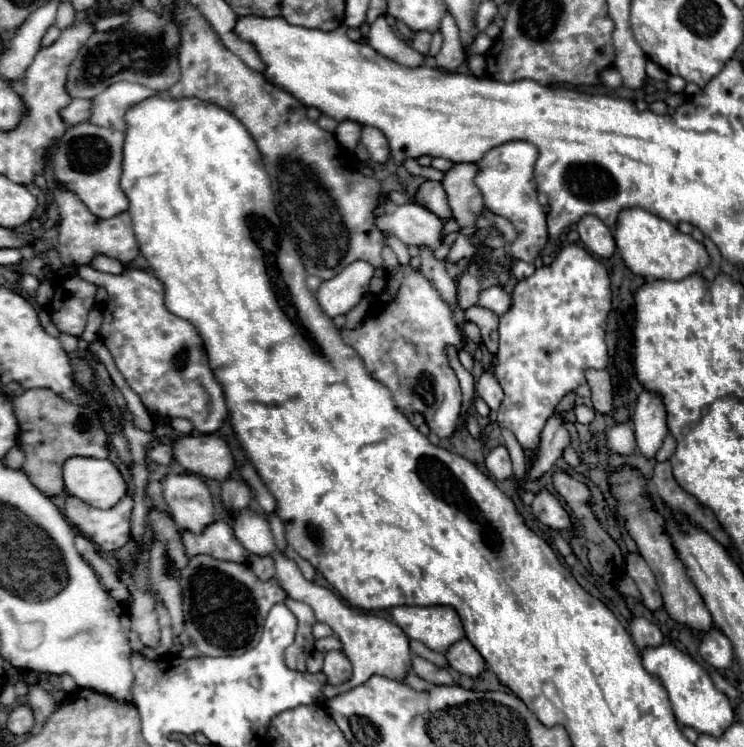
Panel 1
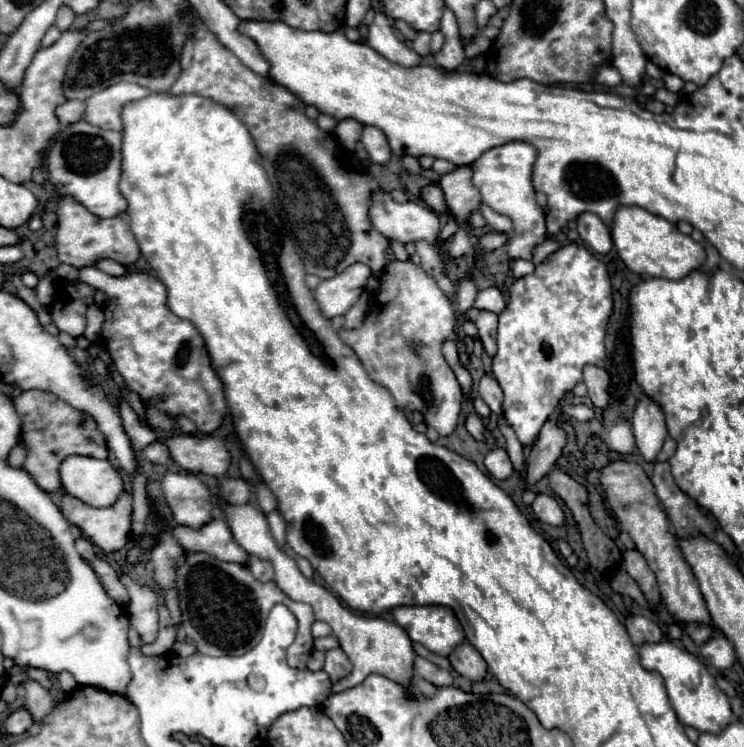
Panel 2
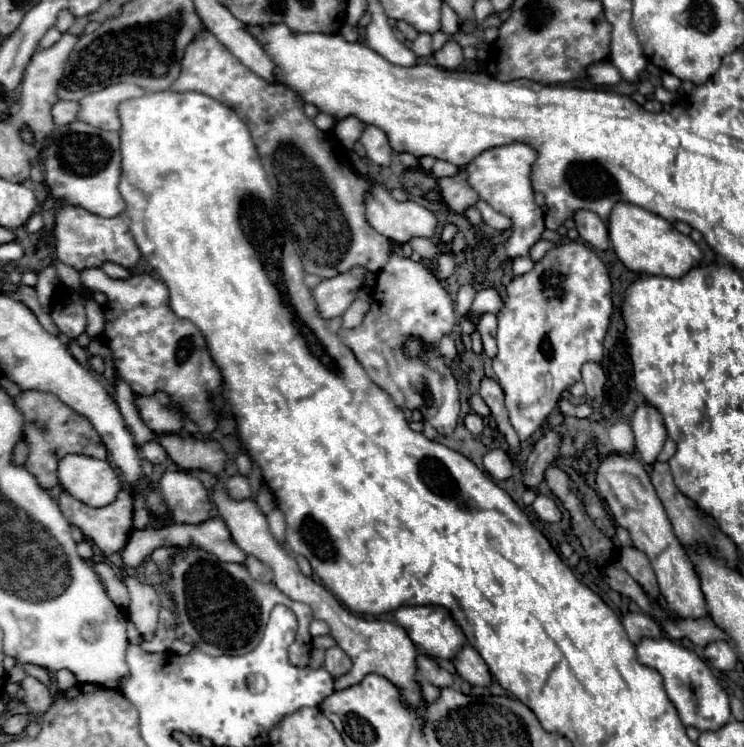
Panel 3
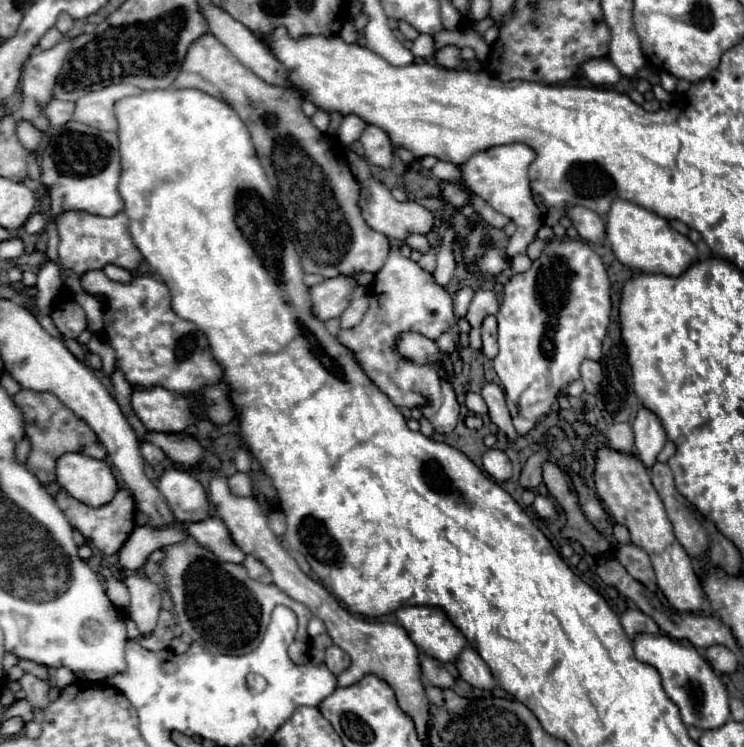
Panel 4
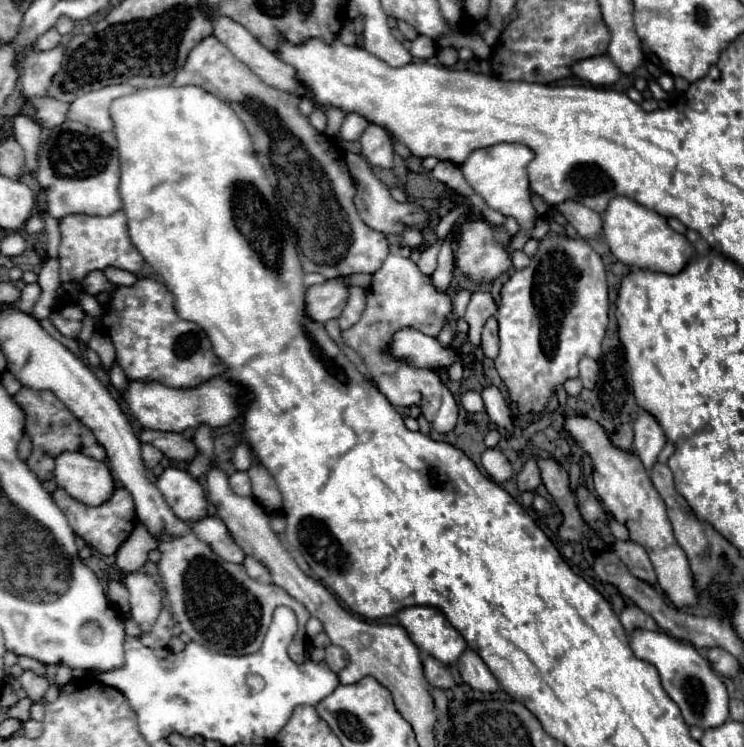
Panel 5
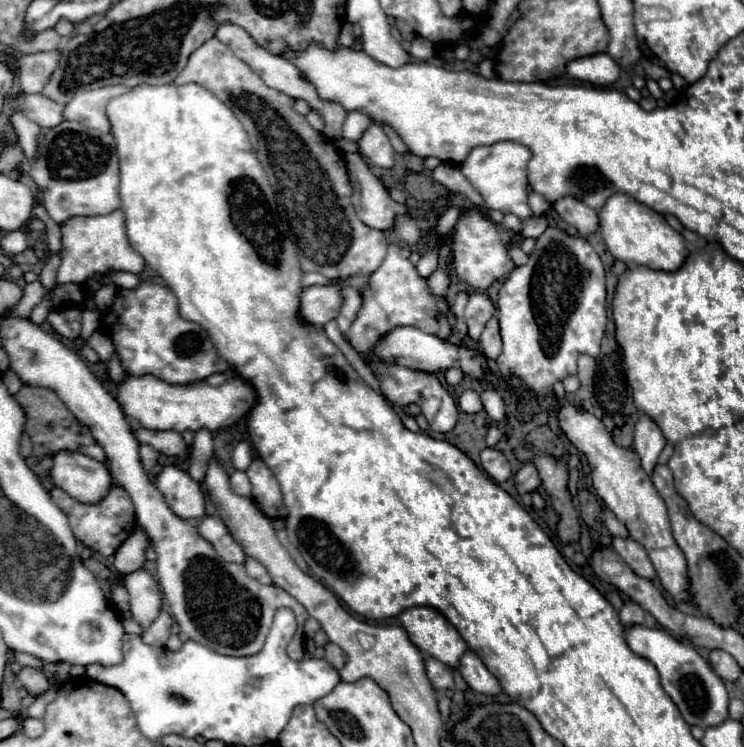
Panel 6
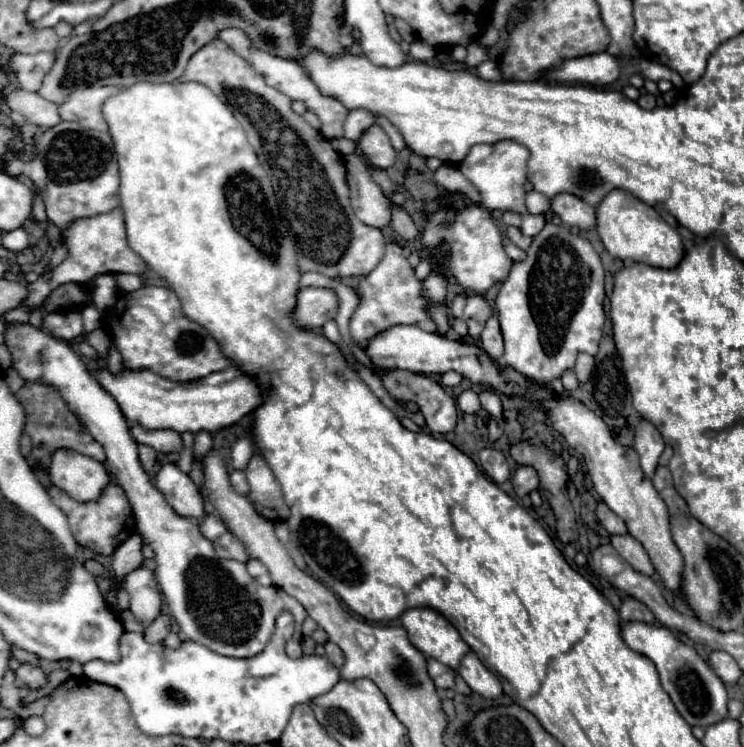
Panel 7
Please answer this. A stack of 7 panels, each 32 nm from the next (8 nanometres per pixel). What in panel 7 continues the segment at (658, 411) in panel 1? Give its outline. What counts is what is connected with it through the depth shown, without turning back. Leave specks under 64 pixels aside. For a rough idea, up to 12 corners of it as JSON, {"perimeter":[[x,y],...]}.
{"perimeter":[[642,420],[634,450],[642,470],[654,476],[664,444],[660,432]]}

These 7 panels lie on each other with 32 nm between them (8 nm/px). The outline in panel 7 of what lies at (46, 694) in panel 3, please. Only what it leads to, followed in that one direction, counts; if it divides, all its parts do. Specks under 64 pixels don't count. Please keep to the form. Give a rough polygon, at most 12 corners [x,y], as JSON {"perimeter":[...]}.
{"perimeter":[[20,664],[16,676],[28,684],[38,688],[46,682],[42,668]]}

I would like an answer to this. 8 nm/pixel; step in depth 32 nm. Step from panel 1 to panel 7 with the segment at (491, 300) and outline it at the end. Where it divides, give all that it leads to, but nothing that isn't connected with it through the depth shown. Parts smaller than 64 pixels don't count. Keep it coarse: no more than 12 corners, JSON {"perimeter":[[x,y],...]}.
{"perimeter":[[468,296],[464,320],[472,338],[480,336],[492,316],[484,296]]}

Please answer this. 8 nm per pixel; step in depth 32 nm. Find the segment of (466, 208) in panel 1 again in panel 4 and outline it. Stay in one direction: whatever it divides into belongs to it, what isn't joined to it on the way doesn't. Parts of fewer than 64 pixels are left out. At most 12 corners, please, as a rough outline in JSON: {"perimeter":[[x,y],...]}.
{"perimeter":[[442,182],[442,194],[454,208],[470,202],[470,194]]}

